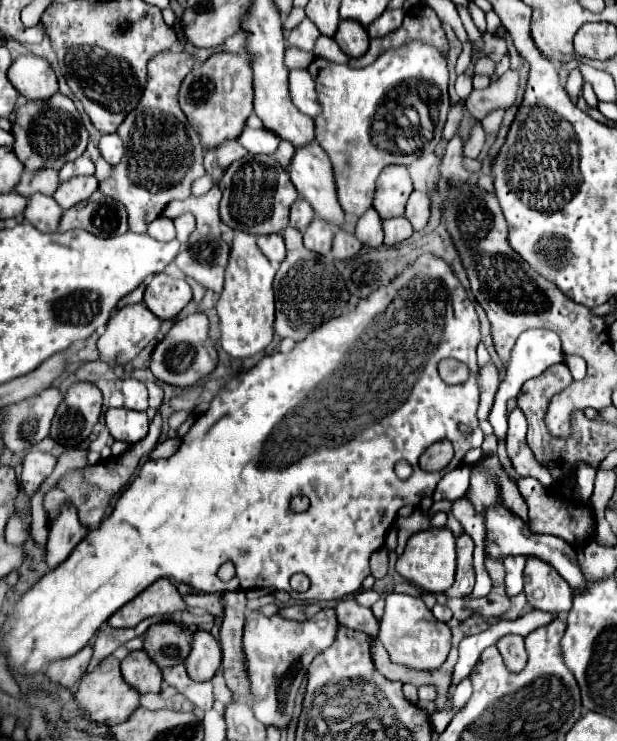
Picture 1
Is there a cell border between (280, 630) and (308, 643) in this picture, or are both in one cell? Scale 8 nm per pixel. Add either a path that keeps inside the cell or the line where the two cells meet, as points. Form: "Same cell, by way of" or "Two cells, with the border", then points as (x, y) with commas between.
Same cell, by way of (294, 642)

